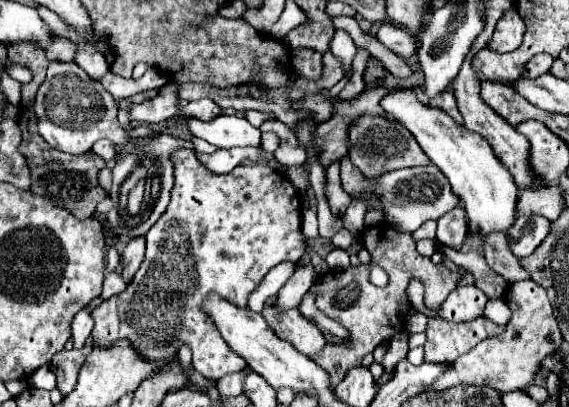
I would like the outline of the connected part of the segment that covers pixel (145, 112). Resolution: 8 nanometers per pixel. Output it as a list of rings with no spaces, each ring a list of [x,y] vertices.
[[[161,86],[159,94],[153,98],[147,98],[141,104],[133,104],[129,110],[129,118],[135,124],[147,124],[147,126],[159,126],[171,116],[181,116],[183,106],[179,106],[177,90],[171,86]]]

